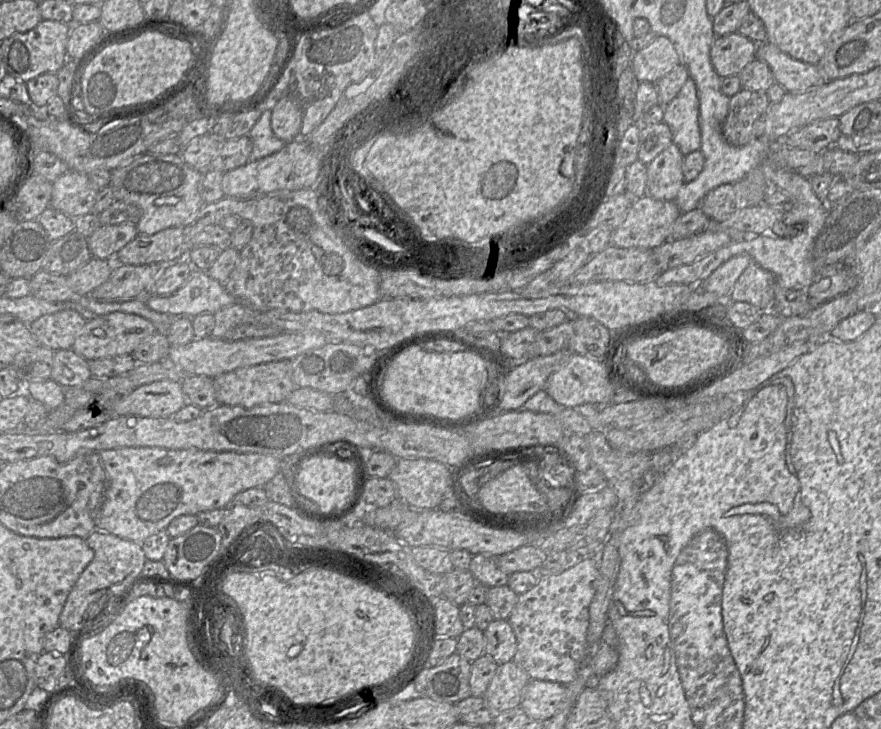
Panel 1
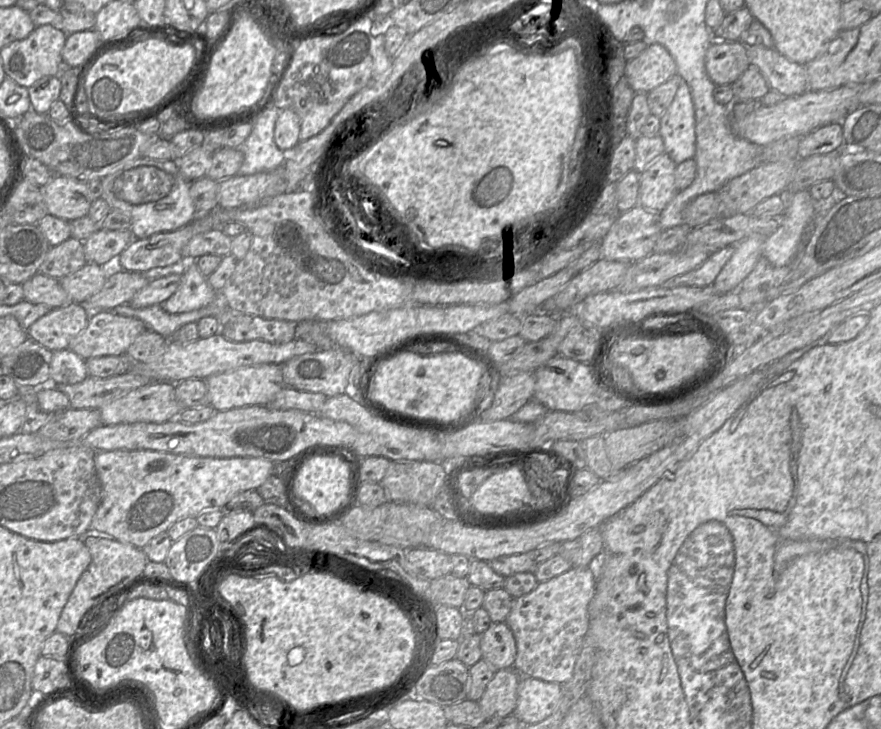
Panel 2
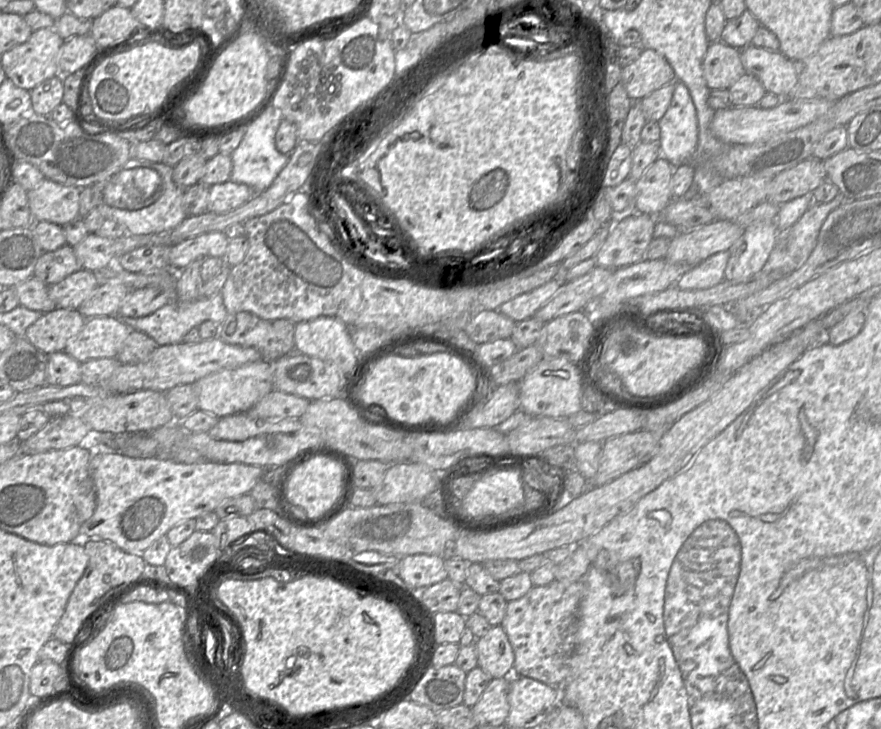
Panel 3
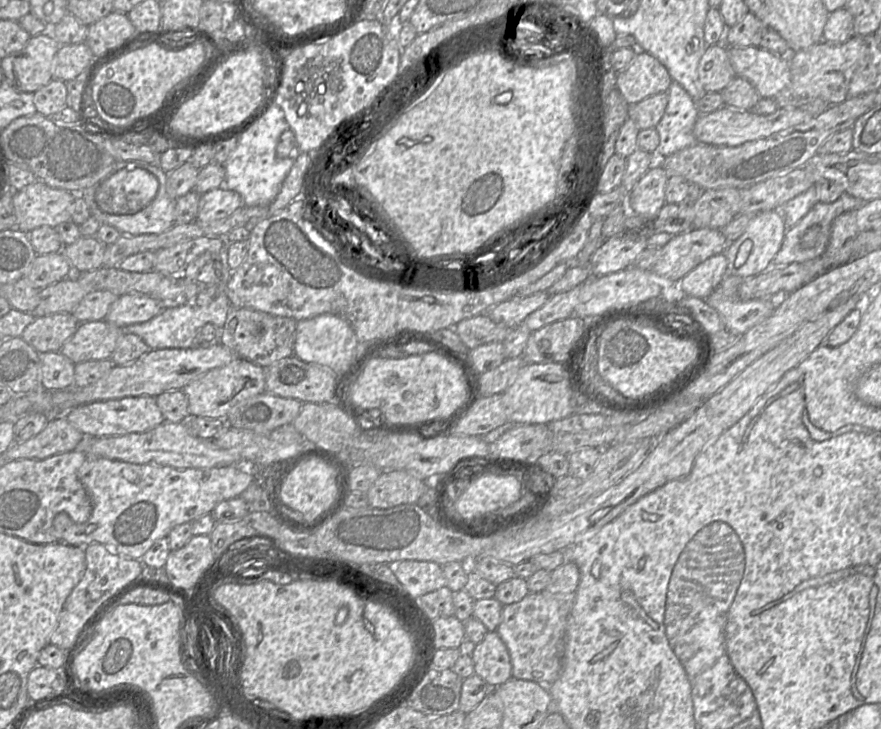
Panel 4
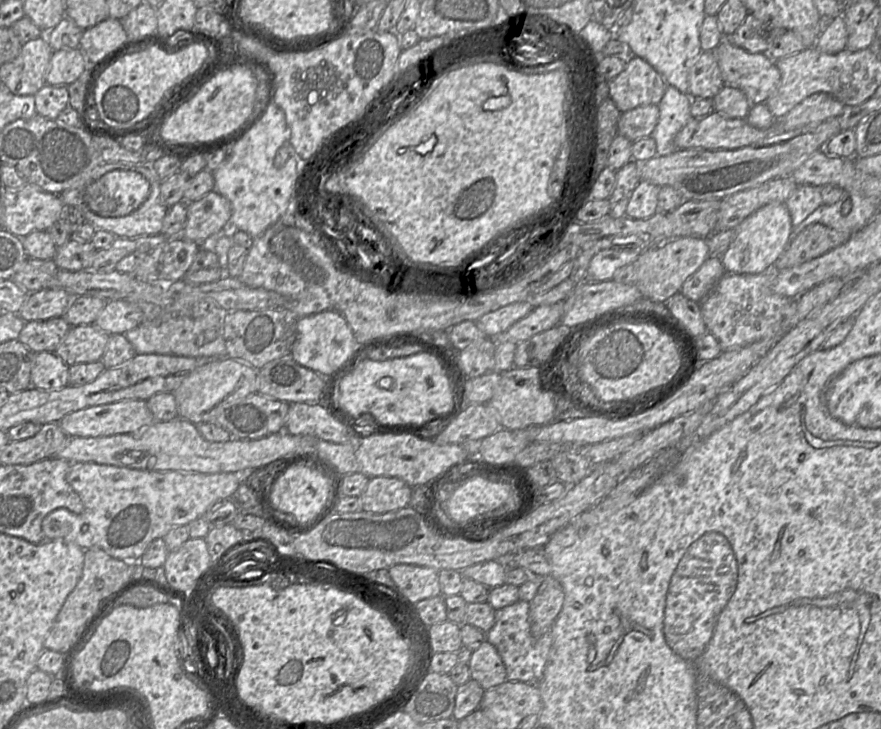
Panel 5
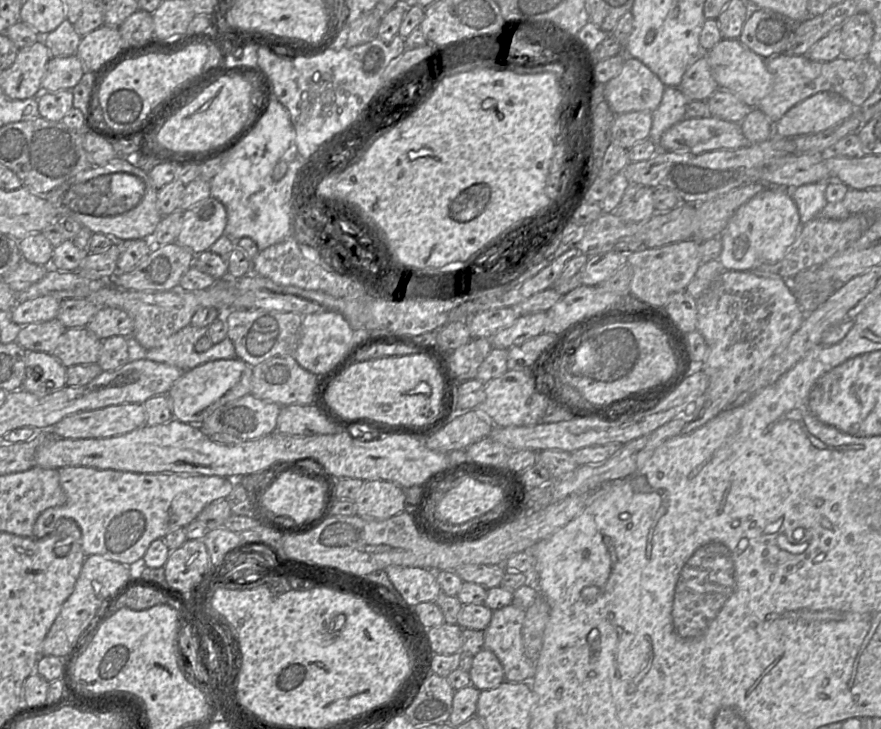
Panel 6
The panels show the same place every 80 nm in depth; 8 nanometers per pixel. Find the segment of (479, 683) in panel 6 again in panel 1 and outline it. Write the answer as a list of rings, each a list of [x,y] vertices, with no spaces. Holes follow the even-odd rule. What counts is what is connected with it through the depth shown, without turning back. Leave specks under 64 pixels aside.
[[[493,619],[483,631],[485,650],[496,664],[511,661],[516,653],[516,636],[508,620]]]

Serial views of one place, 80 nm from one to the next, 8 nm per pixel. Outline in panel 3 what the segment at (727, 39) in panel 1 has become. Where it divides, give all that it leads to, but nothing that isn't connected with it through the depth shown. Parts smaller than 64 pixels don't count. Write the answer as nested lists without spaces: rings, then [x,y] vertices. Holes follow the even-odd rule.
[[[721,40],[710,43],[703,59],[703,73],[711,90],[729,89],[745,73],[741,51]]]

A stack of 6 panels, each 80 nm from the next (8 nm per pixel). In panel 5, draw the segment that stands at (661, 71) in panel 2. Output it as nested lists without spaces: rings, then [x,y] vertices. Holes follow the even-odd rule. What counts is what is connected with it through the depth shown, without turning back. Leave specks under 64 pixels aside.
[[[631,54],[625,69],[608,83],[609,97],[621,113],[639,106],[658,105],[669,86],[647,61]]]

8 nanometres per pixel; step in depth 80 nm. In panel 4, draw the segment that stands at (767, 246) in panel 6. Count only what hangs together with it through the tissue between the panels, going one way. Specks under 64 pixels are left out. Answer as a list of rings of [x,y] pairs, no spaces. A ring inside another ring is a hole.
[[[779,210],[763,211],[755,215],[743,234],[729,243],[723,252],[727,259],[726,276],[735,276],[743,280],[756,276],[771,267],[771,262],[780,250],[786,226]]]

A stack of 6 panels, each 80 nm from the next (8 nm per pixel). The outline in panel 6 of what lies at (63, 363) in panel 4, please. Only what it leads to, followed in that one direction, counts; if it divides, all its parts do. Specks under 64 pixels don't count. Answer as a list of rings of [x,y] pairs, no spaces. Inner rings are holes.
[[[26,351],[25,368],[22,389],[38,396],[54,393],[67,383],[67,368],[51,353]]]

